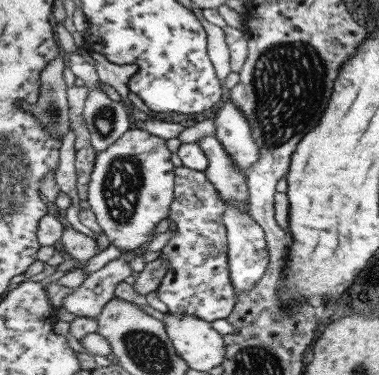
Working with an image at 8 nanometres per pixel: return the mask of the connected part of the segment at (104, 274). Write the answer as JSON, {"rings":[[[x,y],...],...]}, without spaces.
{"rings":[[[123,253],[104,267],[86,275],[85,280],[71,294],[62,299],[61,306],[76,317],[96,320],[103,305],[113,298],[114,286],[131,274],[127,261],[144,253]]]}

